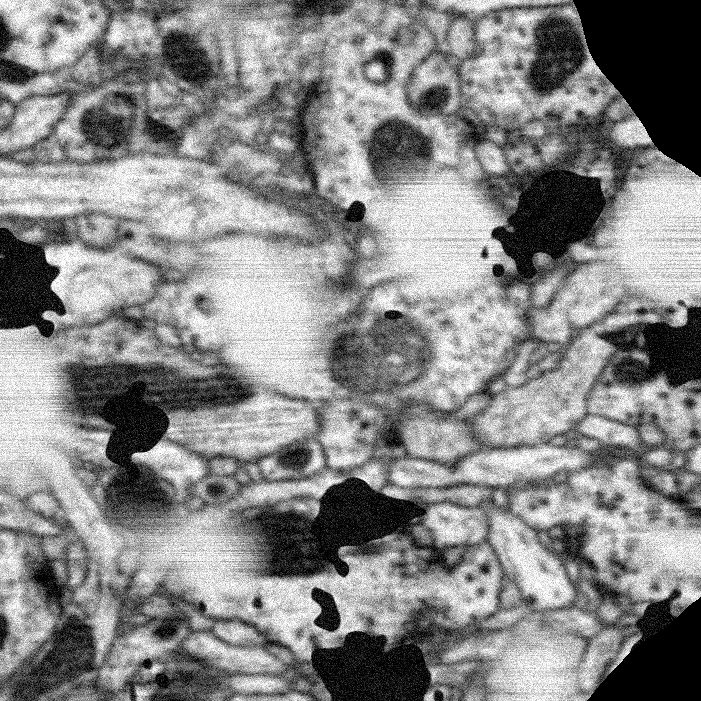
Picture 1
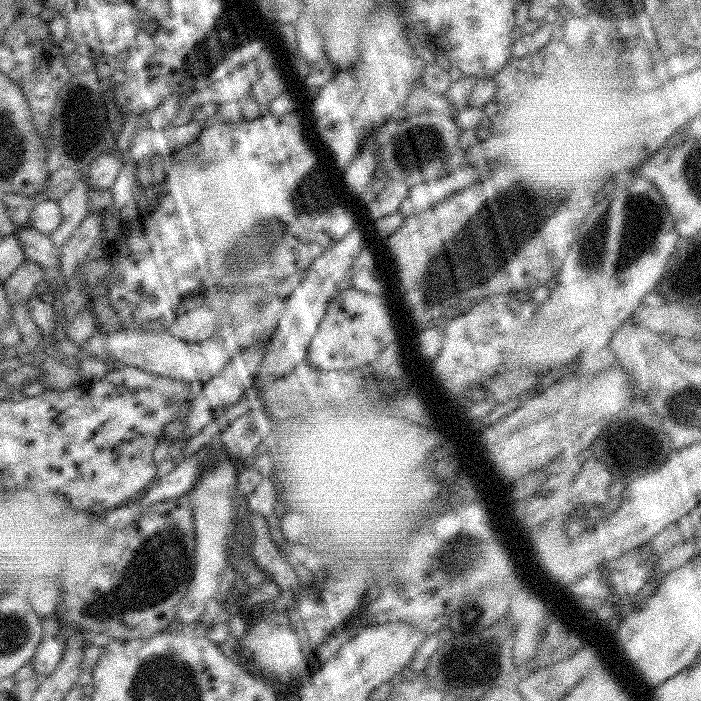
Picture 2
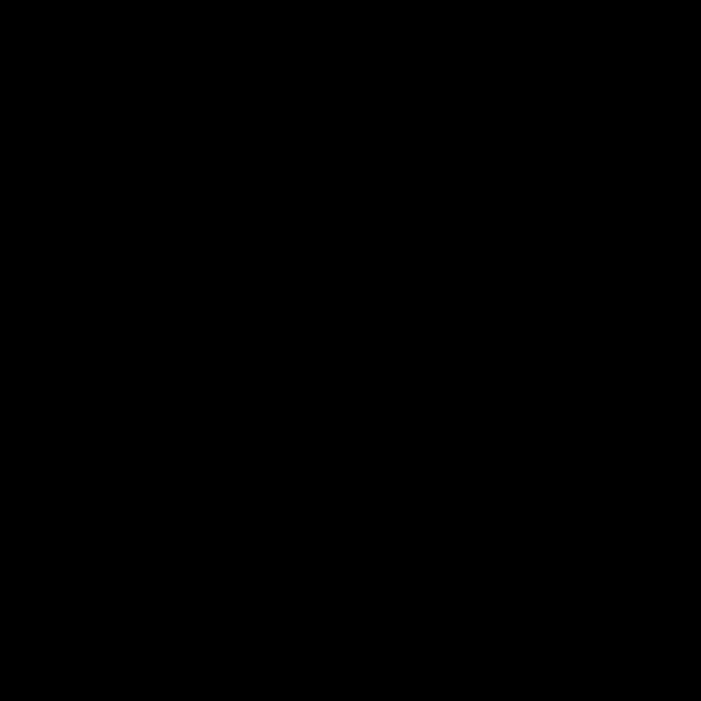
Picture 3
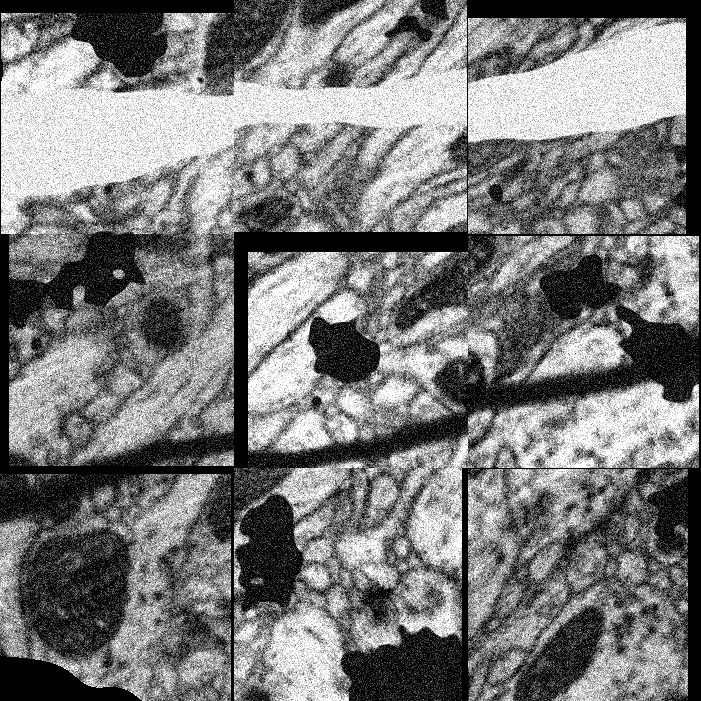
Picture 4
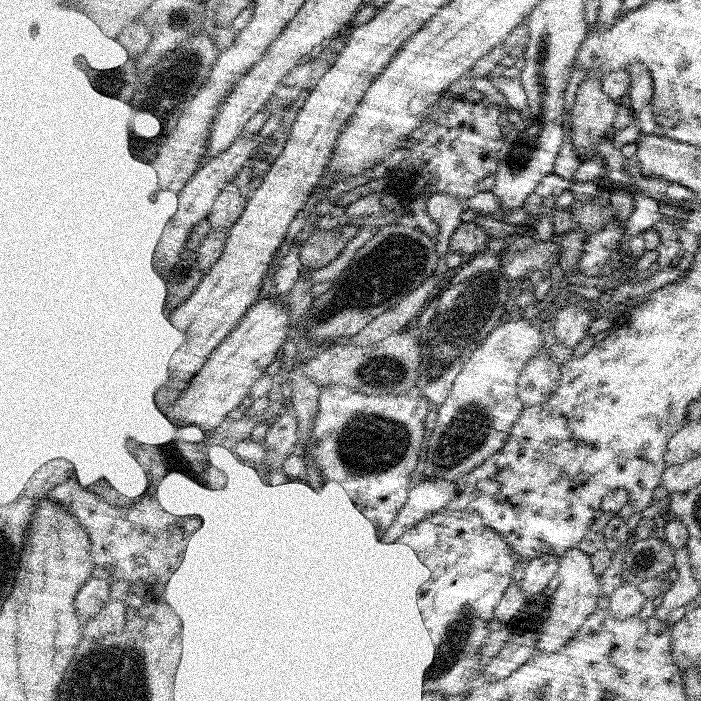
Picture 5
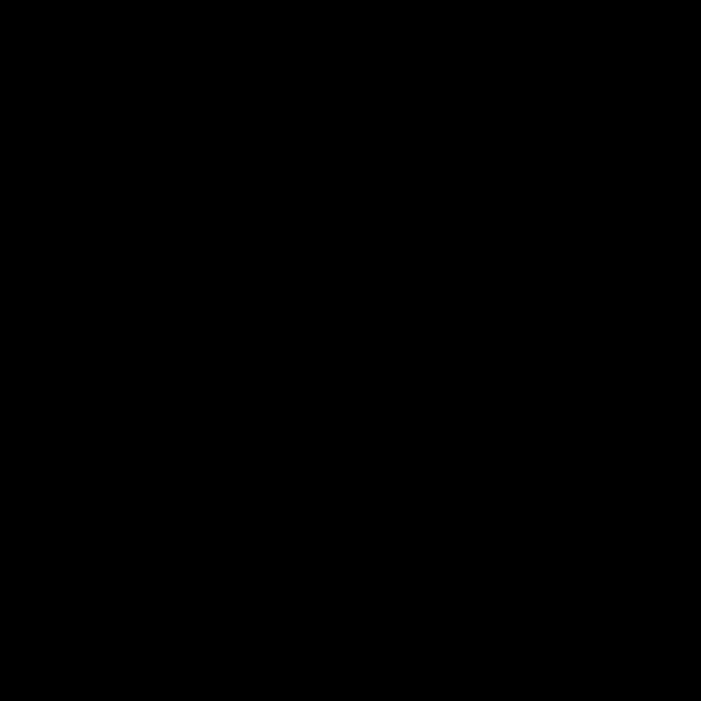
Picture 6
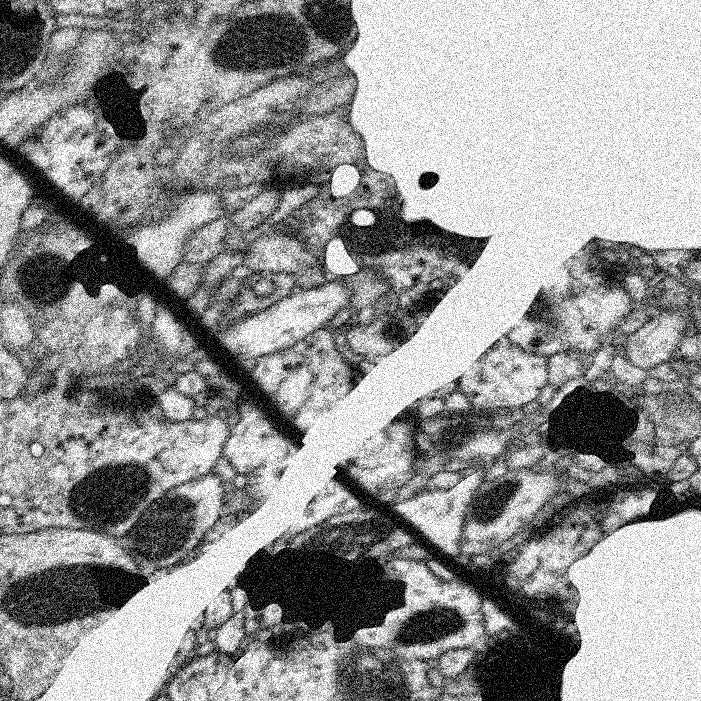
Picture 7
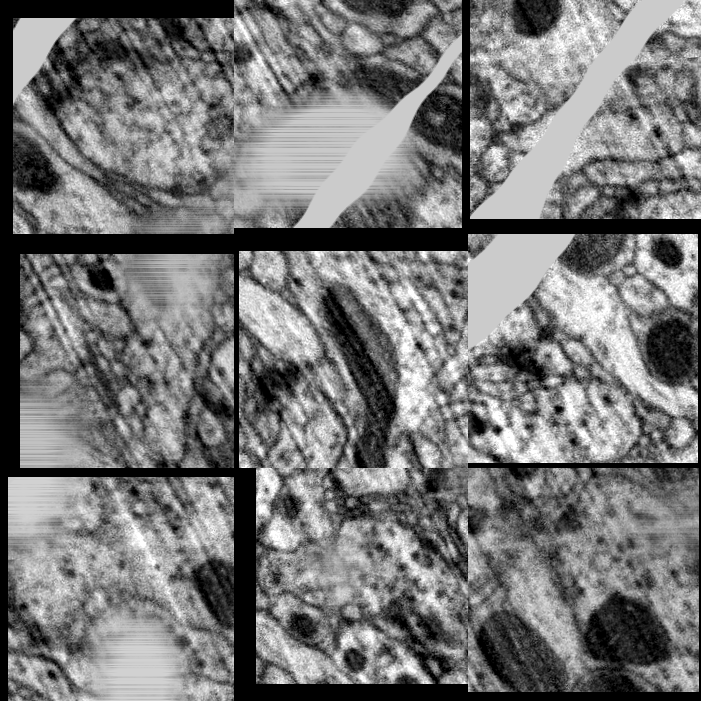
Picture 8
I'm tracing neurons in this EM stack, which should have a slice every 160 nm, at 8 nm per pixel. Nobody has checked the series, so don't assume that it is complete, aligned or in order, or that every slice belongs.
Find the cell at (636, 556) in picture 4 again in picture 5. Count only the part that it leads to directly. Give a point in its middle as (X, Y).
(627, 601)

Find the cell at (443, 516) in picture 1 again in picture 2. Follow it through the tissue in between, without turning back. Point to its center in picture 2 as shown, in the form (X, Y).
(195, 325)

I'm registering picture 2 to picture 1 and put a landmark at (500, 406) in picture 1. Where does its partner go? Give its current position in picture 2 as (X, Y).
(251, 441)

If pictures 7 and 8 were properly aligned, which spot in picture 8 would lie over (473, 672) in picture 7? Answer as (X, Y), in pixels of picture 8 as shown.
(639, 302)

